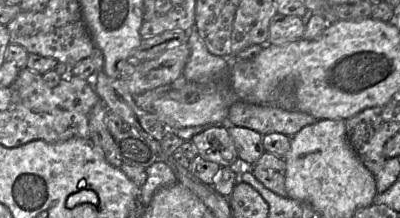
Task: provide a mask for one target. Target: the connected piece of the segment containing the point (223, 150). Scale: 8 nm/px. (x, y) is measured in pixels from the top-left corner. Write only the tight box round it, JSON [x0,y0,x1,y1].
[190,125,237,167]

